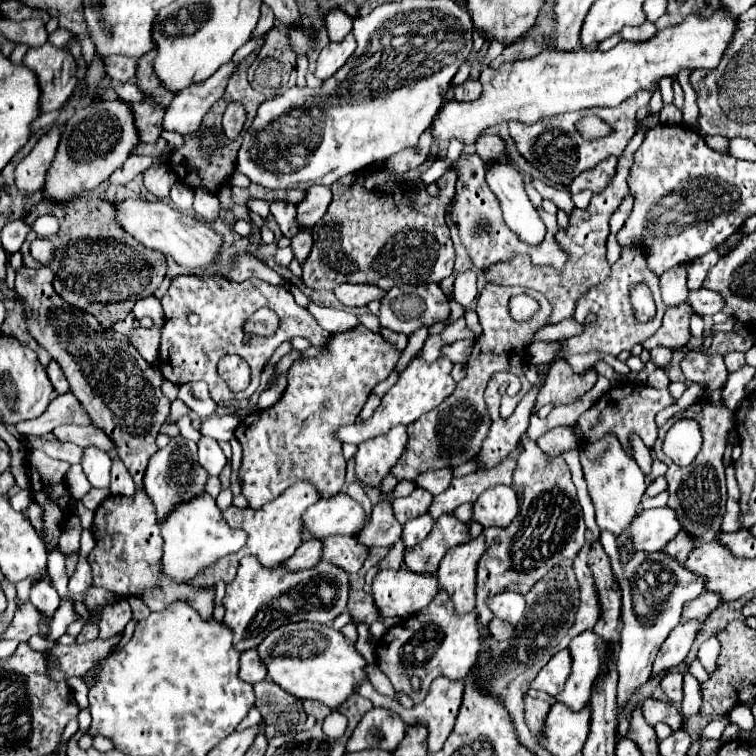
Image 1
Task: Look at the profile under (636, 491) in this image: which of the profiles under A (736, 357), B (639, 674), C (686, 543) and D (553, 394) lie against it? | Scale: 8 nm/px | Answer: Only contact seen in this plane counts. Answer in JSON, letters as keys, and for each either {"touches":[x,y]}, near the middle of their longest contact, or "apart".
{"A":"apart","B":{"touches":[610,532]},"C":"apart","D":"apart"}

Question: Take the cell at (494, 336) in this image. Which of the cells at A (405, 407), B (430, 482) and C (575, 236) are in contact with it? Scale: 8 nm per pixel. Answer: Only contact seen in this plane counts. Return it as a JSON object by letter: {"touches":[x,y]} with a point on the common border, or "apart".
{"A":{"touches":[435,406]},"B":{"touches":[432,469]},"C":{"touches":[528,290]}}

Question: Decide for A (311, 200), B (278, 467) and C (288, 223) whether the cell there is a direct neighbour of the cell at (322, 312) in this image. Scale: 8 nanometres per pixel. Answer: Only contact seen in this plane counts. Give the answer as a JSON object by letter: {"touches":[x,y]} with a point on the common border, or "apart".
{"A":"apart","B":{"touches":[345,330]},"C":"apart"}

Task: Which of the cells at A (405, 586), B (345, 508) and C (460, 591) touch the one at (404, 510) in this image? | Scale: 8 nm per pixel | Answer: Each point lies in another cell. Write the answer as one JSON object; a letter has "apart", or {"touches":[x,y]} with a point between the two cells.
{"A":"apart","B":"apart","C":"apart"}

